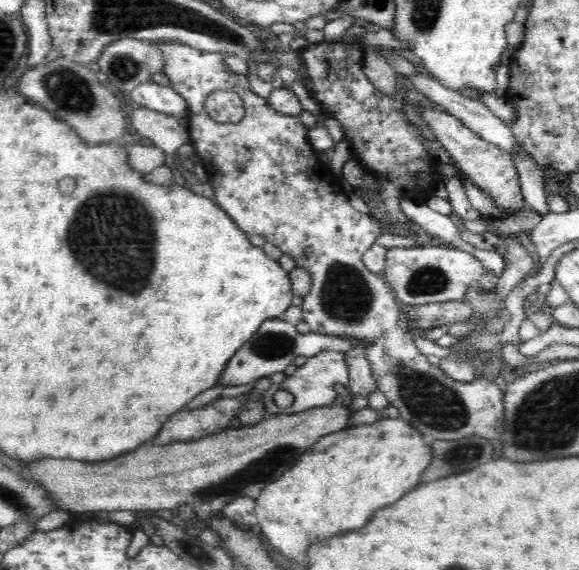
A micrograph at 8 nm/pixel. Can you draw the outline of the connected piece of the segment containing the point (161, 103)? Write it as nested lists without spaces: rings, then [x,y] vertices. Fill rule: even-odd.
[[[150,81],[140,83],[127,93],[127,98],[133,106],[159,111],[174,117],[187,117],[188,106],[185,100],[171,87]]]

